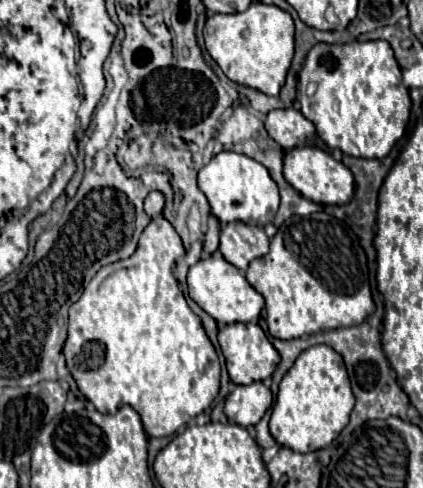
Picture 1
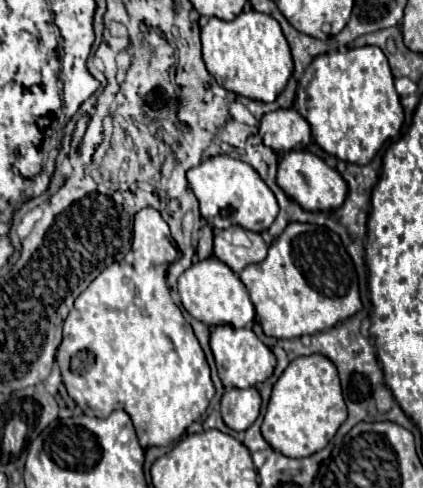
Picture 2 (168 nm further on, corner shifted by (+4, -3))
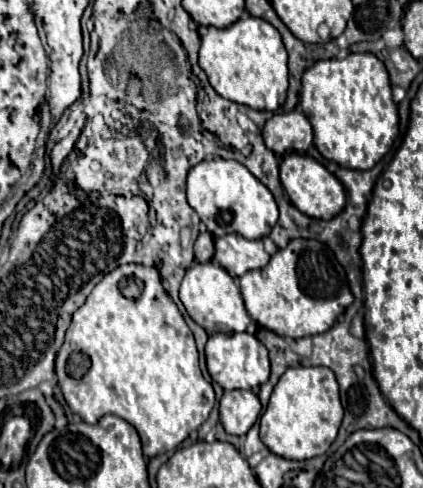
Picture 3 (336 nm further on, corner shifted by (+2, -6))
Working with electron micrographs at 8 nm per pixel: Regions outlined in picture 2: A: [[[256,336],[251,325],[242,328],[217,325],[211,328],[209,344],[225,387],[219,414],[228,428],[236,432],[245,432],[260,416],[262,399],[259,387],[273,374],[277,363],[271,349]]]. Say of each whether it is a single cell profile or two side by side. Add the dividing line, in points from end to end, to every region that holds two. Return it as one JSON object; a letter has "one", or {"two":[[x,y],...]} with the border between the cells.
{"A":{"two":[[258,387],[233,387],[225,390]]}}

